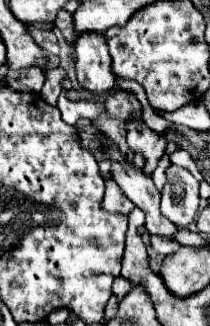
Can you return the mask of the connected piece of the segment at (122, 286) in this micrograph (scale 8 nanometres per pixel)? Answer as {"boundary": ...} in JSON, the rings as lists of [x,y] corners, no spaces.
{"boundary":[[[118,277],[118,279],[114,281],[114,285],[112,285],[112,295],[116,295],[118,299],[122,299],[130,289],[132,289],[130,281],[124,279],[124,277]]]}

